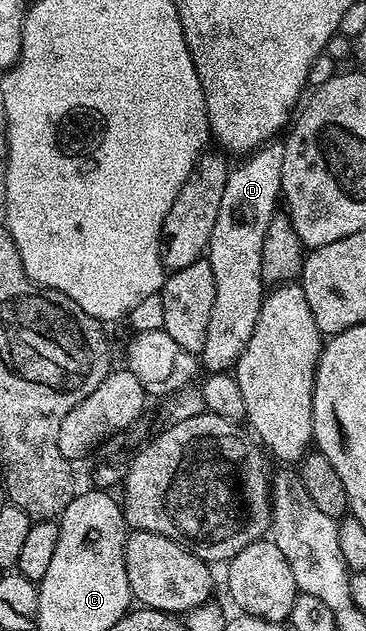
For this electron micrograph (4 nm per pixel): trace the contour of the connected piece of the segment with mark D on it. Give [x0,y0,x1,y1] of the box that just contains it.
[200,142,284,372]

